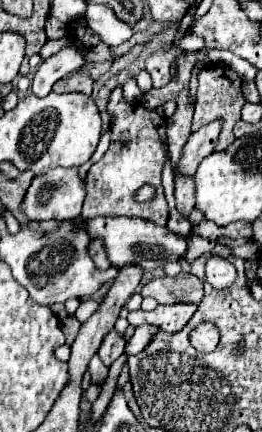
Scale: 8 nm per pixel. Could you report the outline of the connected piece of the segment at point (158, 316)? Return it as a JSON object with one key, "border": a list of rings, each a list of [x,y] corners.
{"border":[[[164,304],[149,312],[142,309],[131,311],[127,320],[134,327],[140,324],[156,324],[164,332],[174,334],[174,332],[180,332],[188,324],[196,308],[198,308],[196,304]]]}

